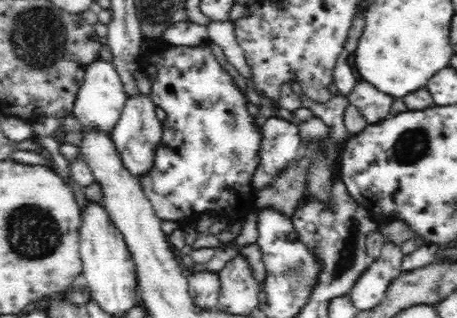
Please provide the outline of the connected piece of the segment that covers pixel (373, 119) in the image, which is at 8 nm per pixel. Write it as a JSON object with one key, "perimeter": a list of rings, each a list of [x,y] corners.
{"perimeter":[[[360,81],[348,94],[348,102],[359,108],[368,125],[380,123],[390,114],[392,98],[378,92],[368,82]]]}

